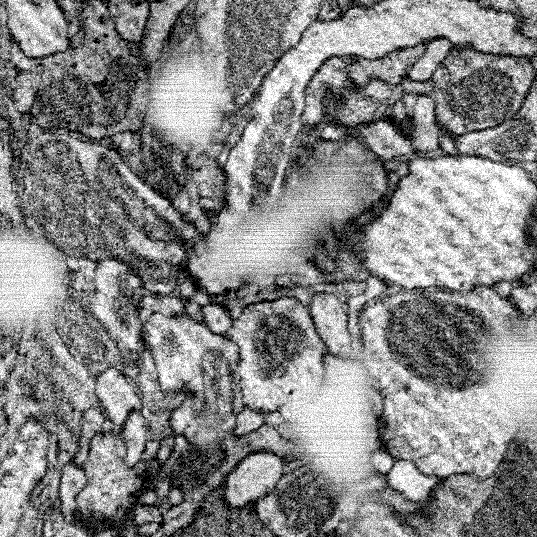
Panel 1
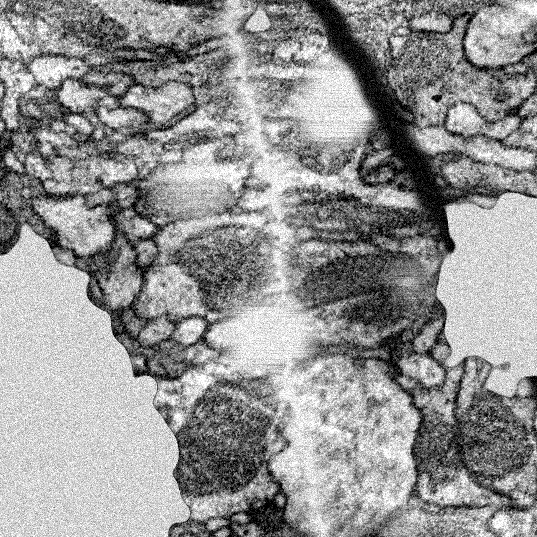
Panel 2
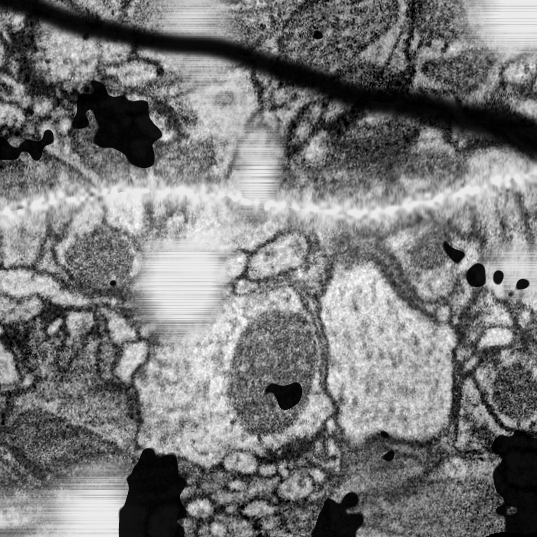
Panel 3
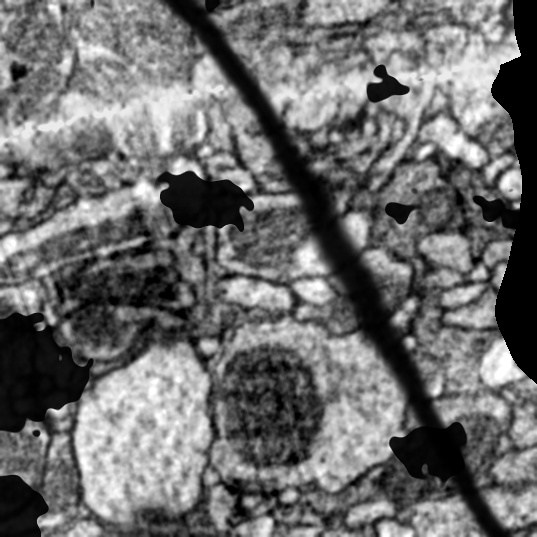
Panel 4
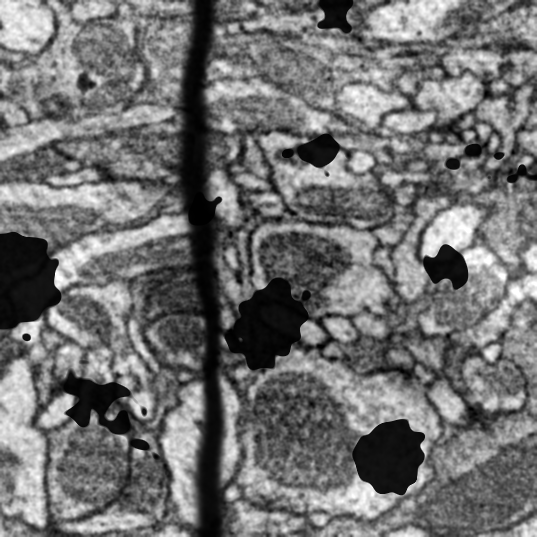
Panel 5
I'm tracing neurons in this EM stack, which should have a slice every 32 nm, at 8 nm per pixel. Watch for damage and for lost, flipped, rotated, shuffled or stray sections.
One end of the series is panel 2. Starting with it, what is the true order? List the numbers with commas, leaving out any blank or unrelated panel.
2, 5, 4, 1, 3

